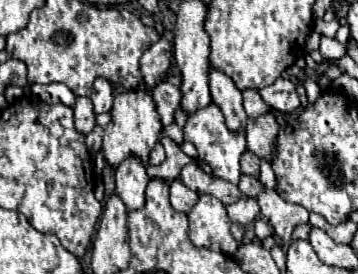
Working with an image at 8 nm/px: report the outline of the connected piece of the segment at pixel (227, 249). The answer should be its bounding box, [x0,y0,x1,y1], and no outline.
[188,194,238,256]

